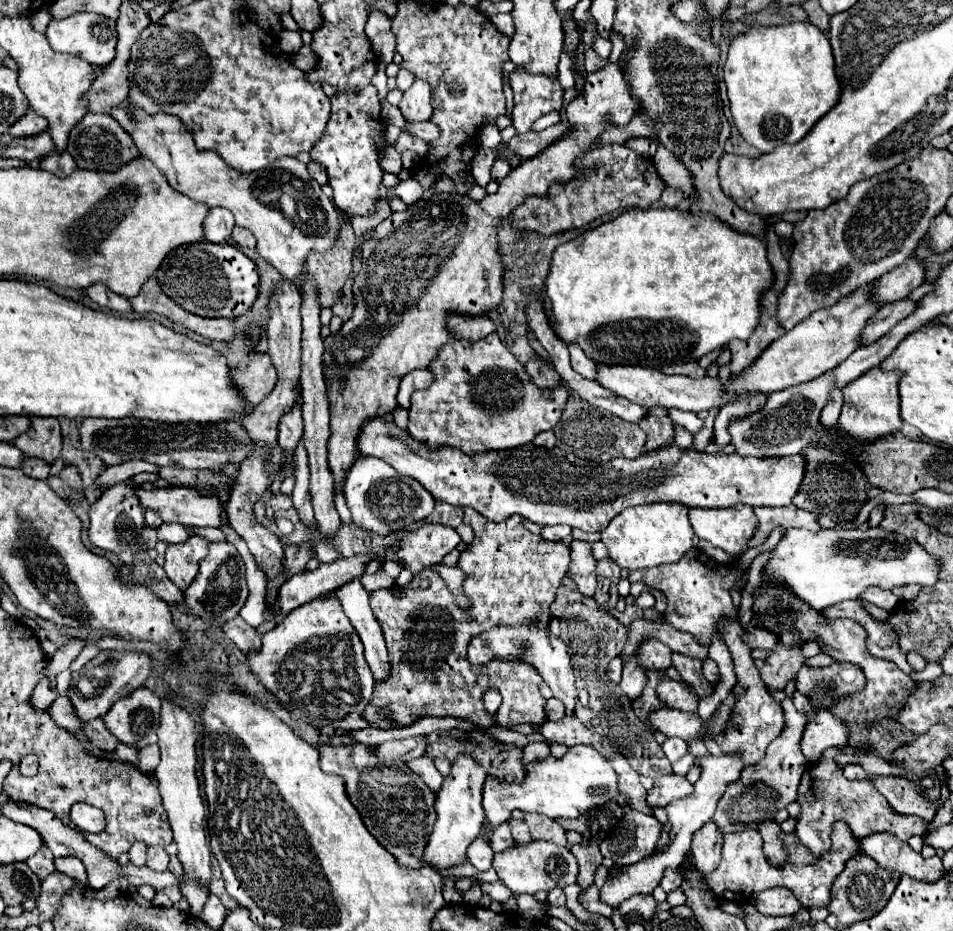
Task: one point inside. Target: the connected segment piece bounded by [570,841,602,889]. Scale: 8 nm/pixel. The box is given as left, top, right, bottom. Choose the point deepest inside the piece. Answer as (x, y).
(588, 859)

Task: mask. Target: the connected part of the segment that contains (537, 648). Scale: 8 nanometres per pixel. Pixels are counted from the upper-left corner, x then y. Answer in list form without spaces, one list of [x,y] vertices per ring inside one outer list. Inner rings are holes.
[[[498,625],[486,633],[476,635],[470,645],[468,645],[468,661],[474,665],[486,665],[492,659],[508,661],[508,659],[520,659],[536,667],[538,675],[546,681],[546,685],[552,689],[554,697],[560,699],[566,707],[566,715],[574,715],[574,705],[576,705],[576,687],[574,687],[574,669],[570,663],[570,653],[566,643],[560,637],[554,637],[548,629],[540,627],[528,627],[528,625],[518,625],[518,627],[508,627],[508,625]]]

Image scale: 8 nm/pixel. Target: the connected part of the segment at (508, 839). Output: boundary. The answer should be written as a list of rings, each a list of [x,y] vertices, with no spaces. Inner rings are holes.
[[[500,825],[494,833],[492,833],[492,851],[506,851],[510,847],[514,847],[514,837],[510,833],[508,825]]]

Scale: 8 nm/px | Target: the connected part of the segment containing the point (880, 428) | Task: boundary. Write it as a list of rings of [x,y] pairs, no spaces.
[[[878,367],[868,369],[868,373],[860,375],[852,383],[844,387],[844,407],[838,421],[838,431],[844,435],[850,435],[856,441],[868,443],[878,437],[896,433],[902,429],[902,417],[900,417],[900,395],[898,395],[898,383],[900,383],[900,371],[884,371]]]

